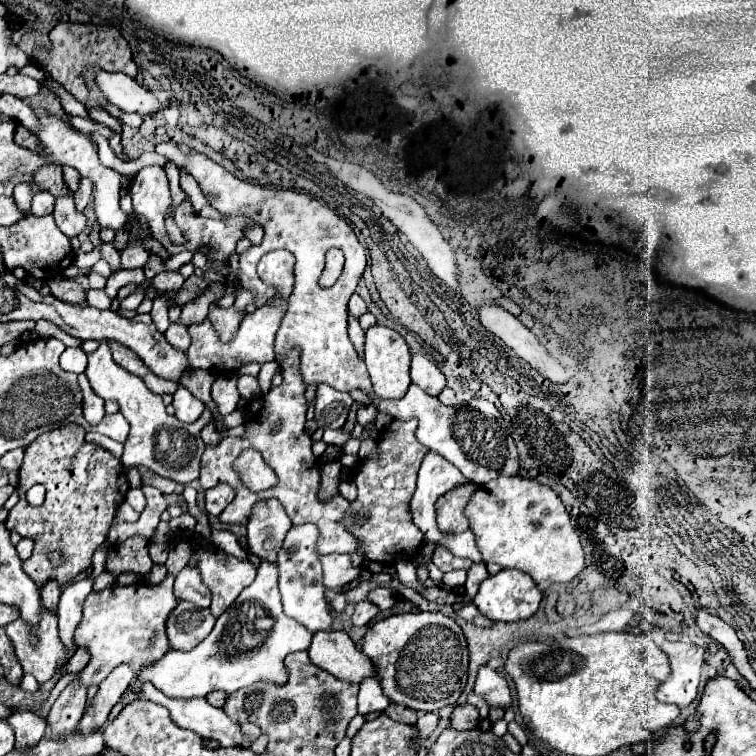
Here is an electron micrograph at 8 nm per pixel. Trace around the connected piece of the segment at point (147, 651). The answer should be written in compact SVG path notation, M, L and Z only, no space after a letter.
M167 574L165 580L157 586L111 586L87 596L83 606L83 620L79 624L79 632L75 632L77 646L87 648L91 654L87 668L77 676L83 680L83 684L101 684L101 680L107 678L107 674L121 662L129 664L137 678L143 668L165 656L169 650L165 624L171 610L179 602L173 594L173 580L175 578Z

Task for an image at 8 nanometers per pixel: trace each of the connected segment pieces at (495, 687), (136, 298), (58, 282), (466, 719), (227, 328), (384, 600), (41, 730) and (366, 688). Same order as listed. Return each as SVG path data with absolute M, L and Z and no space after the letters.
M481 666L479 676L475 680L475 694L479 694L491 708L509 708L511 706L511 692L509 684L503 674Z
M143 282L135 292L131 292L129 296L120 302L120 310L137 310L145 298L145 290L147 290L147 288L149 288L149 282Z
M53 278L49 282L51 294L61 300L61 302L69 302L69 304L87 304L85 300L85 290L81 288L81 284L77 284L75 280L65 280L65 278Z
M457 704L451 714L451 726L455 730L473 730L479 724L479 712L471 704Z
M219 306L213 308L211 324L213 324L213 328L219 332L219 338L221 338L223 342L225 342L225 340L229 342L229 340L235 336L243 314L245 314L245 312L237 312L235 308L229 308L229 310L223 310L223 308L219 308Z
M377 586L375 590L371 590L367 598L369 598L373 604L377 604L381 610L387 610L387 608L391 608L391 606L395 604L393 592L391 592L389 588L385 588L385 586Z
M15 710L11 712L11 716L7 718L9 724L13 726L15 730L15 736L17 736L17 748L29 748L29 746L35 746L43 734L45 734L45 720L35 716L33 712L21 712L21 710Z
M363 680L359 686L359 714L365 716L369 712L385 712L391 700L381 692L377 680Z

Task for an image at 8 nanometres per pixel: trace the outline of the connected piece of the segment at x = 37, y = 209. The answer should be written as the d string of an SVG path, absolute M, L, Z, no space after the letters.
M39 192L39 194L35 194L33 200L31 200L31 214L33 214L33 216L51 214L53 202L55 202L55 198L53 198L49 192Z

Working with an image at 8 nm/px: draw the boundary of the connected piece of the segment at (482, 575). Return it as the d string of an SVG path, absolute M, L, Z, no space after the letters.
M473 564L469 570L467 570L467 582L465 582L465 592L469 598L473 598L479 590L479 584L489 576L485 564Z

